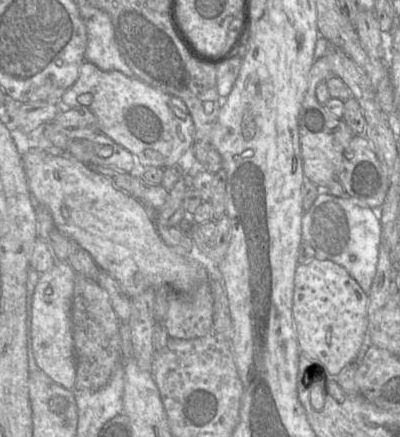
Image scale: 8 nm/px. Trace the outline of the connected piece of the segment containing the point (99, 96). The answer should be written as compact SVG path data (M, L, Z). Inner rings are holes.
M84 60L76 82L60 100L68 108L88 108L97 118L99 132L127 149L136 158L140 169L165 169L173 166L193 145L195 127L182 99L148 85L139 78L127 77L119 71L102 71ZM146 149L159 152L163 158L147 158L144 155Z

